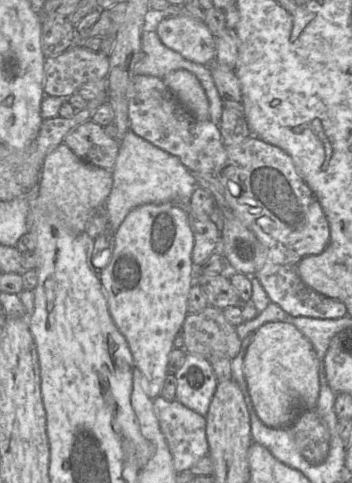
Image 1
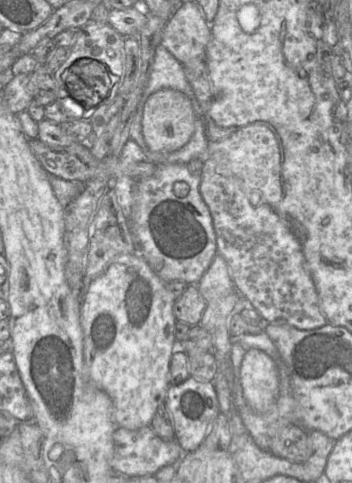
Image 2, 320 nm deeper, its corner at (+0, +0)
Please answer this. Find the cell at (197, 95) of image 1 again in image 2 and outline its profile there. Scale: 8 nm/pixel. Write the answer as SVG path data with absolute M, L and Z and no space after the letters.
M175 89L154 92L144 106L142 120L143 137L153 152L174 152L188 143L194 133L196 114L187 95Z

